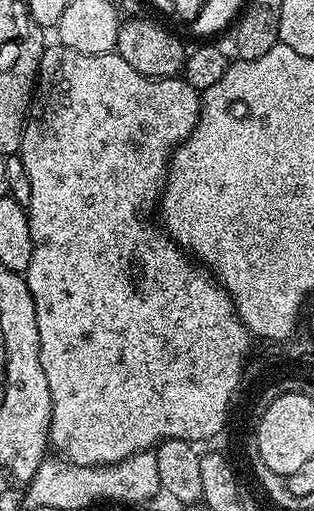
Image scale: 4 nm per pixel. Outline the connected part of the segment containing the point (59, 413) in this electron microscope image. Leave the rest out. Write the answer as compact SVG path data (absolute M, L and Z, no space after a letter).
M56 42L54 46L45 47L42 58L40 59L40 71L34 89L34 99L30 105L27 121L24 125L24 133L20 139L19 158L26 166L26 174L30 174L30 202L28 203L28 221L30 222L30 238L32 239L32 261L26 273L28 281L28 289L34 298L34 310L38 318L38 338L40 339L40 361L42 362L42 370L46 374L46 382L50 386L50 402L52 403L52 417L50 418L50 430L48 431L48 439L51 447L56 448L55 455L63 458L69 464L77 464L83 468L103 468L105 464L117 464L123 460L129 460L131 456L137 456L140 452L146 452L155 449L156 445L162 440L187 440L190 442L190 432L200 432L200 441L204 434L216 432L220 428L221 420L224 418L224 400L228 399L228 392L232 392L232 384L236 384L237 369L240 369L240 356L243 356L244 351L244 332L240 332L240 342L232 340L238 338L236 334L218 334L224 332L224 326L218 326L218 306L220 312L226 308L230 312L228 302L224 298L224 293L217 287L219 279L209 269L201 266L185 249L179 247L175 240L164 231L163 227L157 226L155 223L148 224L148 211L157 207L158 201L161 199L165 188L165 181L168 178L168 170L173 152L181 142L190 135L194 130L194 126L200 120L200 110L202 107L201 93L194 87L190 86L187 80L183 78L169 78L166 80L157 80L155 76L147 76L146 74L138 74L138 70L134 70L134 66L130 66L130 62L126 62L115 52L107 52L106 54L78 54L74 50L65 48L63 44Z

